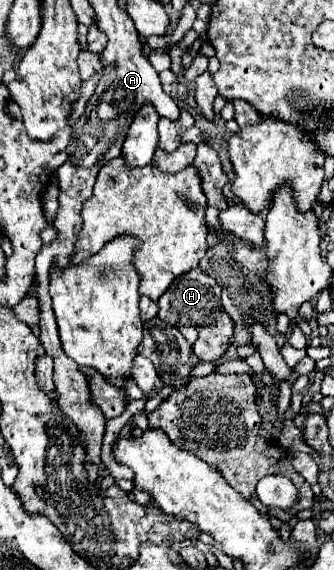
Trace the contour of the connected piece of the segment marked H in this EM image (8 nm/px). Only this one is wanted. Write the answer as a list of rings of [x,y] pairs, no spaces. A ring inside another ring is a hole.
[[[200,269],[188,271],[186,275],[180,275],[174,279],[174,283],[168,287],[168,291],[158,299],[158,317],[162,317],[166,323],[174,325],[192,325],[198,331],[198,341],[194,353],[202,361],[214,361],[218,359],[230,343],[230,337],[234,333],[234,321],[224,311],[220,299],[220,285],[212,285],[212,277],[204,275]]]

